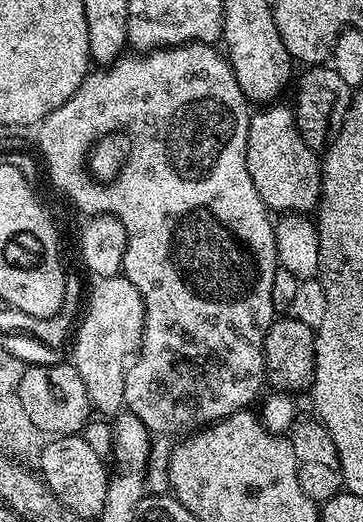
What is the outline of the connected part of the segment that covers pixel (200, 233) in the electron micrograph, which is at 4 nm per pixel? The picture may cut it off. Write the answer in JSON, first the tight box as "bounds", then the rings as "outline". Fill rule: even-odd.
{"bounds":[37,43,281,437],"outline":[[[183,43],[179,47],[160,47],[157,51],[146,53],[124,53],[114,63],[100,66],[95,69],[99,71],[92,70],[87,74],[77,93],[73,93],[73,97],[69,97],[65,105],[53,109],[53,113],[49,113],[37,124],[40,151],[38,154],[43,163],[51,159],[50,167],[55,167],[53,179],[59,179],[59,183],[67,187],[63,195],[71,191],[66,198],[75,195],[79,203],[87,203],[87,213],[114,215],[125,227],[127,252],[124,253],[121,271],[136,286],[143,298],[144,331],[138,354],[127,368],[124,404],[126,410],[136,415],[148,431],[159,437],[167,437],[163,435],[183,437],[188,433],[194,433],[210,424],[218,423],[221,419],[226,419],[228,415],[236,415],[238,411],[250,408],[250,403],[255,398],[256,400],[260,398],[259,390],[265,387],[263,342],[267,330],[277,318],[273,305],[273,277],[281,264],[275,245],[275,228],[269,208],[261,201],[257,185],[253,185],[253,177],[249,177],[249,169],[245,165],[245,145],[252,112],[247,111],[249,100],[241,93],[241,85],[237,85],[237,77],[226,54],[219,52],[218,55],[215,49],[210,43]],[[125,131],[135,135],[135,144],[130,144],[125,165],[120,168],[114,179],[96,181],[85,166],[93,144],[104,136],[126,133]]]}

